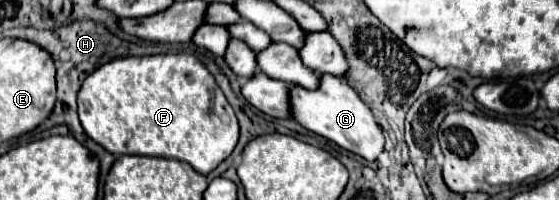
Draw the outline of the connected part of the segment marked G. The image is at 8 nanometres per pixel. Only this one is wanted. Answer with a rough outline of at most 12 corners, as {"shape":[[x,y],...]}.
{"shape":[[347,81],[291,87],[293,119],[367,161],[385,135]]}

